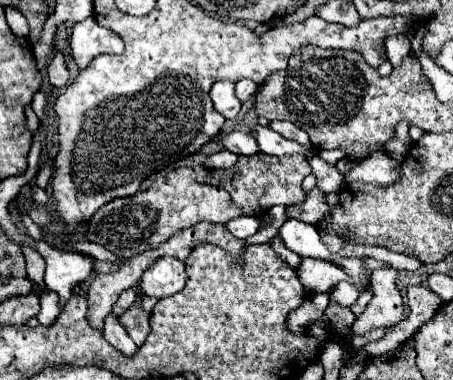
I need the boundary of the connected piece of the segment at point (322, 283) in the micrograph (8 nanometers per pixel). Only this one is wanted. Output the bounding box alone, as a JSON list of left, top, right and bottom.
[297,257,369,296]

